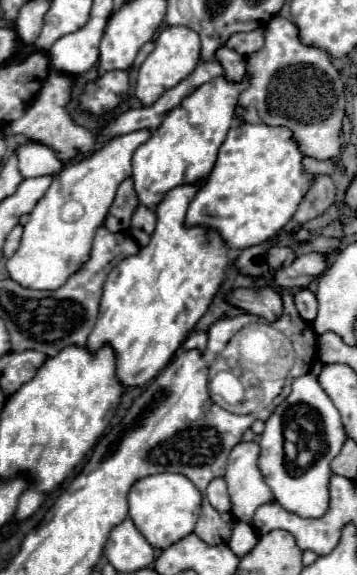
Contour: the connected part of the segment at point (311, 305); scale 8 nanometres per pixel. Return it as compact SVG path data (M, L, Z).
M301 289L297 295L295 295L295 307L297 307L297 313L305 319L305 321L313 321L315 315L317 315L317 299L315 295L309 291L309 289Z

